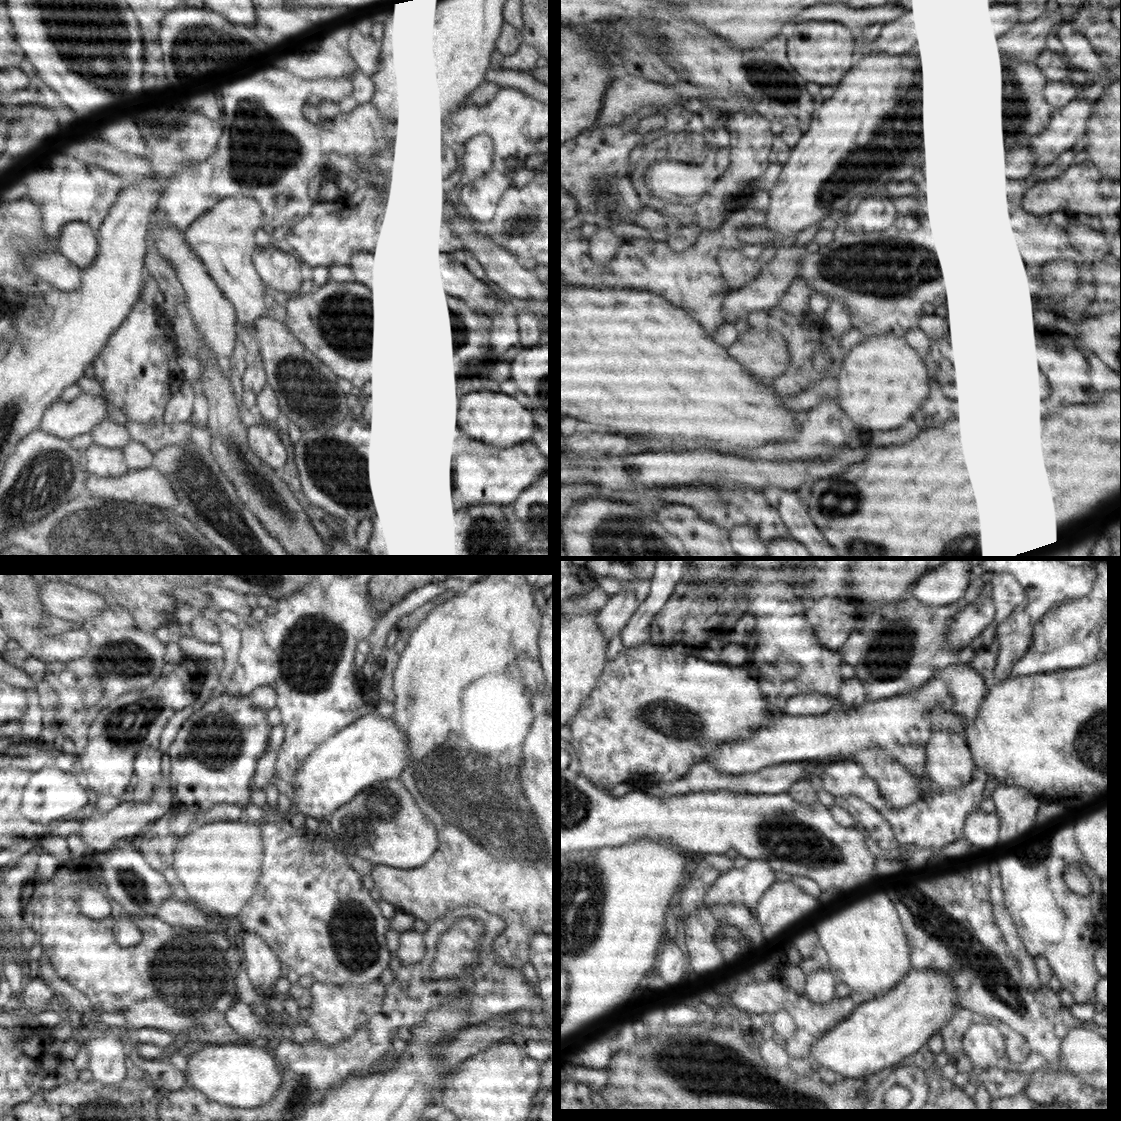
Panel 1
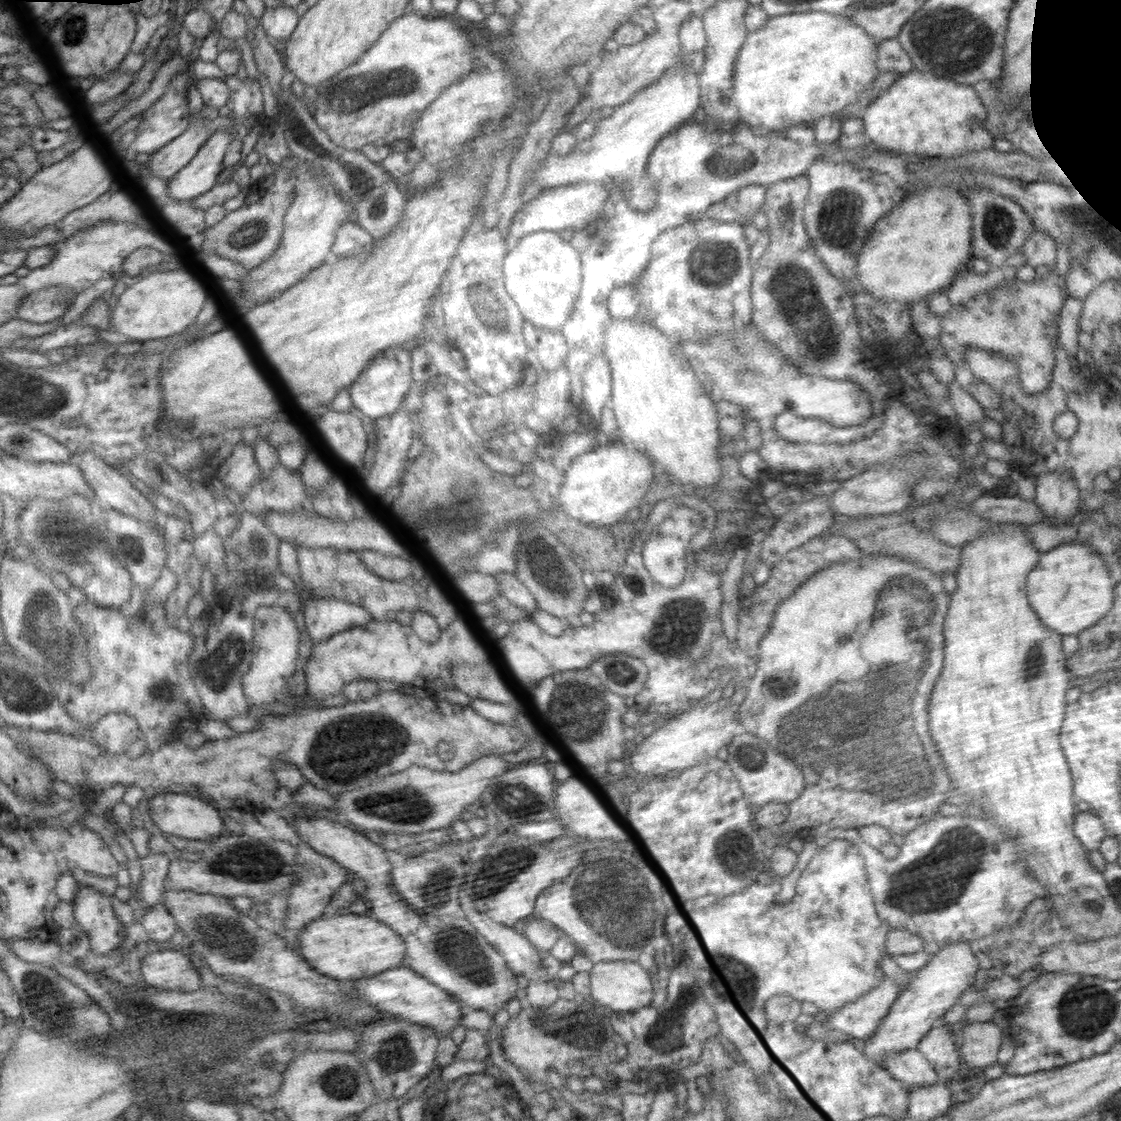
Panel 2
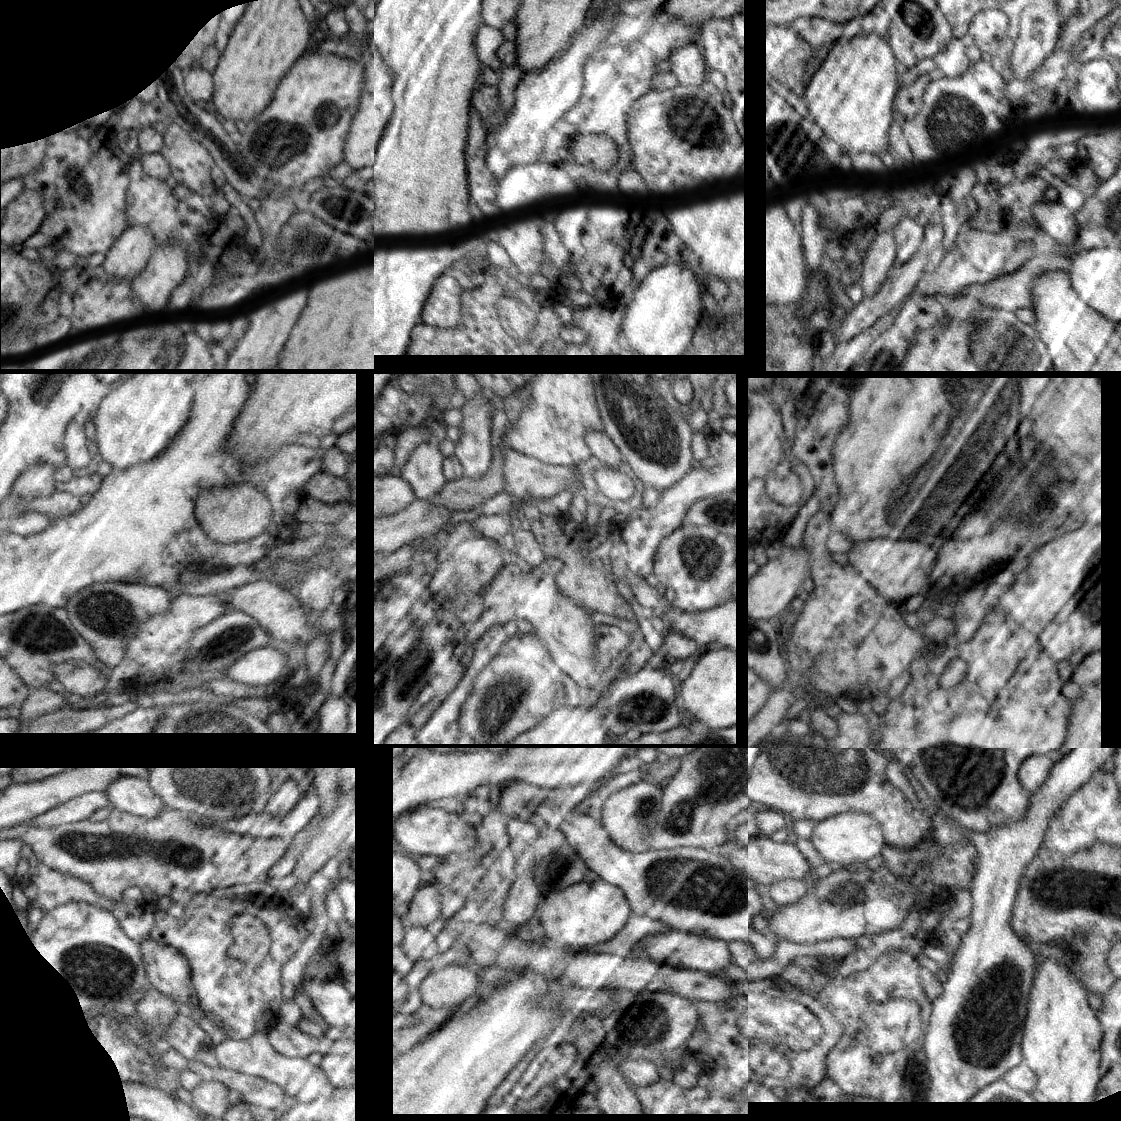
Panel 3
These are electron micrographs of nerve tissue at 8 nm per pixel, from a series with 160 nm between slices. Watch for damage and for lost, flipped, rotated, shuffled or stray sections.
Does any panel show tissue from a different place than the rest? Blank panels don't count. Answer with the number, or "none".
none

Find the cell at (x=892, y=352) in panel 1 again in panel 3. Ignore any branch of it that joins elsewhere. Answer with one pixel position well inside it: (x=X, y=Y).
(x=144, y=415)

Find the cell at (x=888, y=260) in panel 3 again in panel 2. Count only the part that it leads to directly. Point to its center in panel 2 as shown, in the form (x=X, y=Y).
(x=811, y=519)

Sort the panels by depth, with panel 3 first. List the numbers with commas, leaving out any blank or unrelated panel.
3, 2, 1

